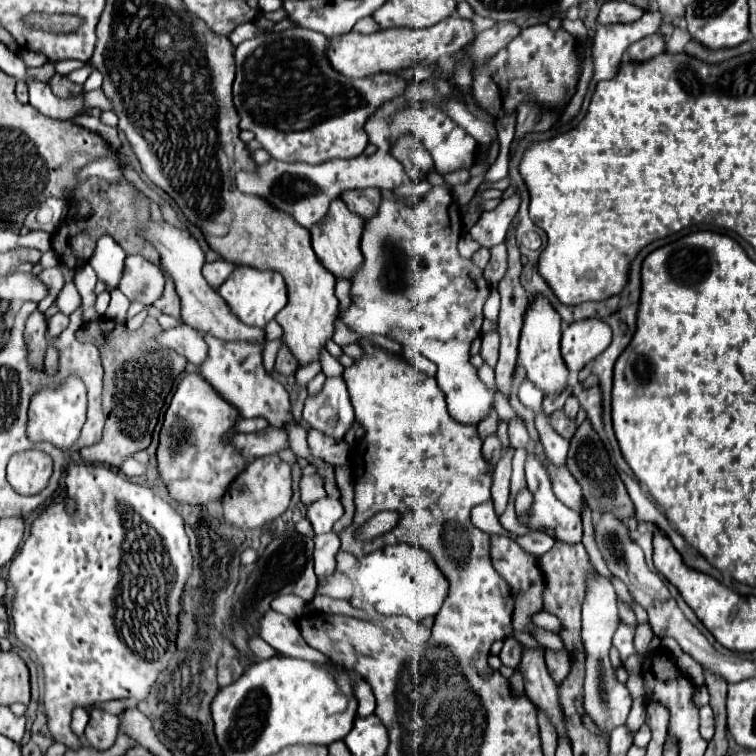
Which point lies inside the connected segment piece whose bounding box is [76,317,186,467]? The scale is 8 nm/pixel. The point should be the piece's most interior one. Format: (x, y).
(138, 374)

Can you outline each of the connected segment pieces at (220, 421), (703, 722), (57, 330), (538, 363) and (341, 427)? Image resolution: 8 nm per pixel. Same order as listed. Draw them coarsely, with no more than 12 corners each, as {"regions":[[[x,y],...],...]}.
{"regions":[[[198,373],[166,411],[158,469],[172,499],[208,505],[246,459],[238,411]],[[710,705],[700,709],[700,733],[704,739],[714,735],[714,711]],[[56,313],[48,323],[50,335],[60,335],[68,327],[70,319]],[[548,299],[530,303],[518,361],[528,379],[558,397],[568,385],[562,319]],[[342,377],[306,399],[302,419],[328,437],[346,437],[354,411]]]}

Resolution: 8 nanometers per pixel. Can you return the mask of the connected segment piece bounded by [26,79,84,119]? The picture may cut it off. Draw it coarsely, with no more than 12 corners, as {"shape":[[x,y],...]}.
{"shape":[[28,79],[30,105],[48,117],[70,119],[82,97],[62,101],[46,83]]}

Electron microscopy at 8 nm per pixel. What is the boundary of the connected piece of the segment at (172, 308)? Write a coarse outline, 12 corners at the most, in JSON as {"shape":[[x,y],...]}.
{"shape":[[166,279],[164,295],[154,303],[162,313],[180,319],[180,297]]}

